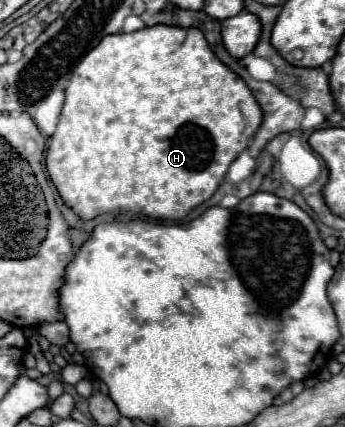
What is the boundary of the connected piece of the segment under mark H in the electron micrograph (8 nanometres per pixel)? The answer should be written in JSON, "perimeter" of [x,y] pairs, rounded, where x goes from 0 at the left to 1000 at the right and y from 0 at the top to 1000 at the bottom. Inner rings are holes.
{"perimeter":[[[443,61],[443,66],[414,66],[386,80],[316,80],[299,89],[212,164],[200,183],[200,201],[188,211],[188,248],[177,258],[177,281],[165,290],[159,314],[136,333],[136,365],[130,365],[130,389],[142,403],[148,426],[171,445],[177,468],[235,511],[235,515],[270,515],[293,501],[310,496],[386,496],[386,501],[414,501],[426,511],[449,515],[525,515],[536,511],[559,487],[606,468],[629,436],[646,426],[670,379],[716,347],[722,328],[757,295],[757,253],[733,220],[722,220],[716,197],[670,169],[652,150],[641,150],[612,112],[600,108],[588,80],[565,66],[513,66],[513,61]]]}

